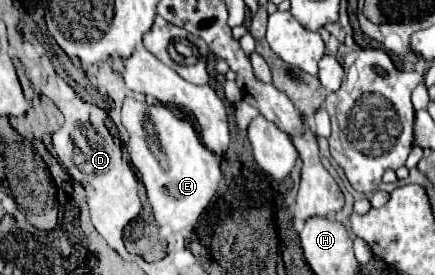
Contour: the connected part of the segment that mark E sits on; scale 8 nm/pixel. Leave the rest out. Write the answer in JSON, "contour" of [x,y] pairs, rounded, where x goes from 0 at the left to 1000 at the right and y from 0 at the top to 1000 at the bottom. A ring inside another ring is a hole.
{"contour":[[[292,356],[283,378],[283,458],[301,495],[292,538],[301,596],[338,684],[338,727],[352,756],[356,807],[398,844],[444,836],[462,771],[503,684],[508,575],[457,516],[441,447],[398,422],[393,393],[382,382],[338,385],[333,371]],[[356,531],[370,538],[379,575],[356,575]]]}

